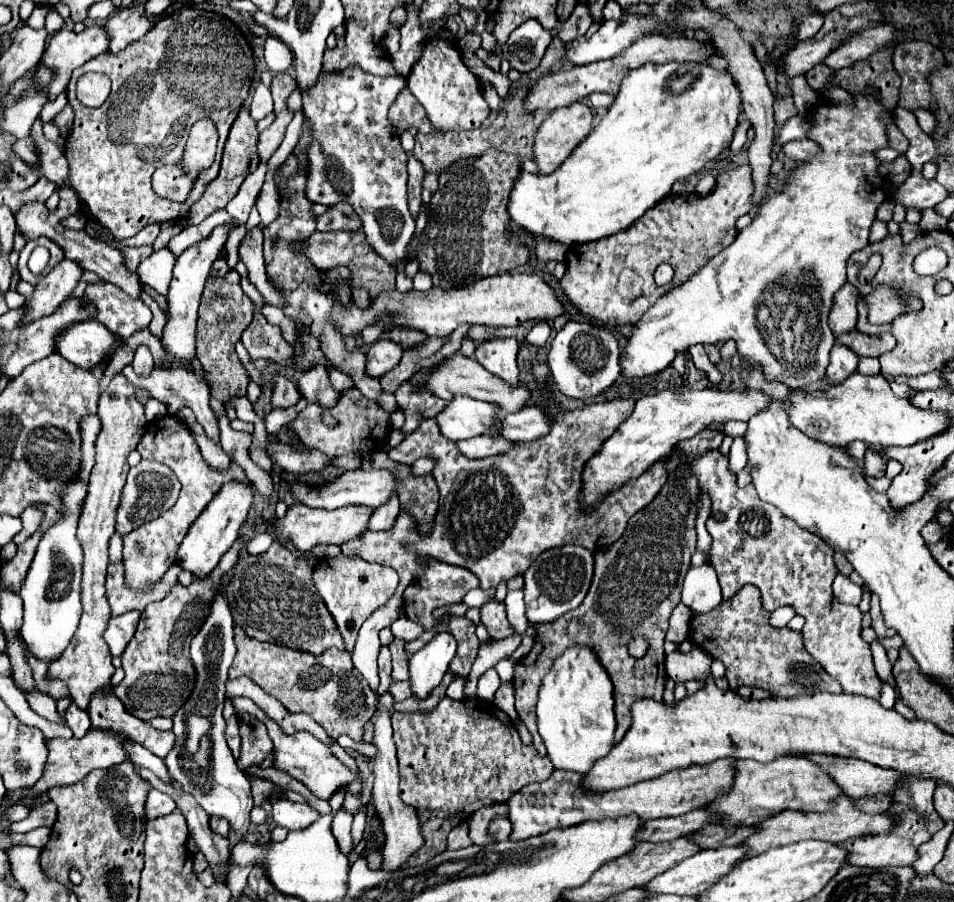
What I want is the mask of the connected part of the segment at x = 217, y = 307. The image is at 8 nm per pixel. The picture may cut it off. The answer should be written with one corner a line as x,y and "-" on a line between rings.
236,269
228,271
224,277
210,277
206,281
202,301
198,310
198,325
196,325
196,353
208,375
210,391
218,401
228,401
232,395
246,395
248,373
238,359
234,345
240,341
242,331
253,321
252,303
244,295
240,287
240,273

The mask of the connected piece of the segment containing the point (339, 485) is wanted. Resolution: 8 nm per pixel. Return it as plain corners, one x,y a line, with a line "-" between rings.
356,469
356,471
346,471
342,477
338,477
332,483
326,483
322,487
308,487
308,485
300,485
300,483
292,483
292,493
304,505
322,507
322,509
338,509
338,507
346,507
346,505
380,507
392,495
398,495
396,485
398,485
398,479
396,479
396,475
392,471
386,471
386,469
378,469
378,471

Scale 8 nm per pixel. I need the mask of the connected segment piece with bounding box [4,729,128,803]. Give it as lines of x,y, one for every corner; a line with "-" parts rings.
90,729
86,733
84,739
48,739
46,741
46,749
48,749
48,761
46,761
46,767
44,767
44,777
32,785
32,789
28,789
28,793
20,793
20,797
4,797
4,801
12,801
12,803
18,803
26,797
32,797
36,793
42,793
42,791
48,791
56,785
74,785
76,781
82,781
92,769
96,767
112,767
116,763
122,763
126,757
124,749
122,749
122,741
124,737
120,735
114,735
114,733
108,733
108,731
98,731
98,729

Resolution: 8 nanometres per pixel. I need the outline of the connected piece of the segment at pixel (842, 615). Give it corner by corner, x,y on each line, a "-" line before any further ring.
720,449
696,455
694,461
684,461
672,453
666,461
666,471
672,475
678,467
688,467
698,479
700,493
708,495
712,501
706,529
714,539
710,563
718,573
722,591
738,591
746,583
752,583
762,591
766,611
772,613
782,605
792,605
796,613
806,619
802,629
806,651
842,685
842,691
878,699
880,677
872,663
870,645
860,637
860,609
840,604
835,598
835,610
832,610
832,583
838,573
832,547
814,533
808,533
808,529
800,529
796,523
788,521
774,505
760,501
754,485
738,487
736,473
728,467
728,455
722,455

